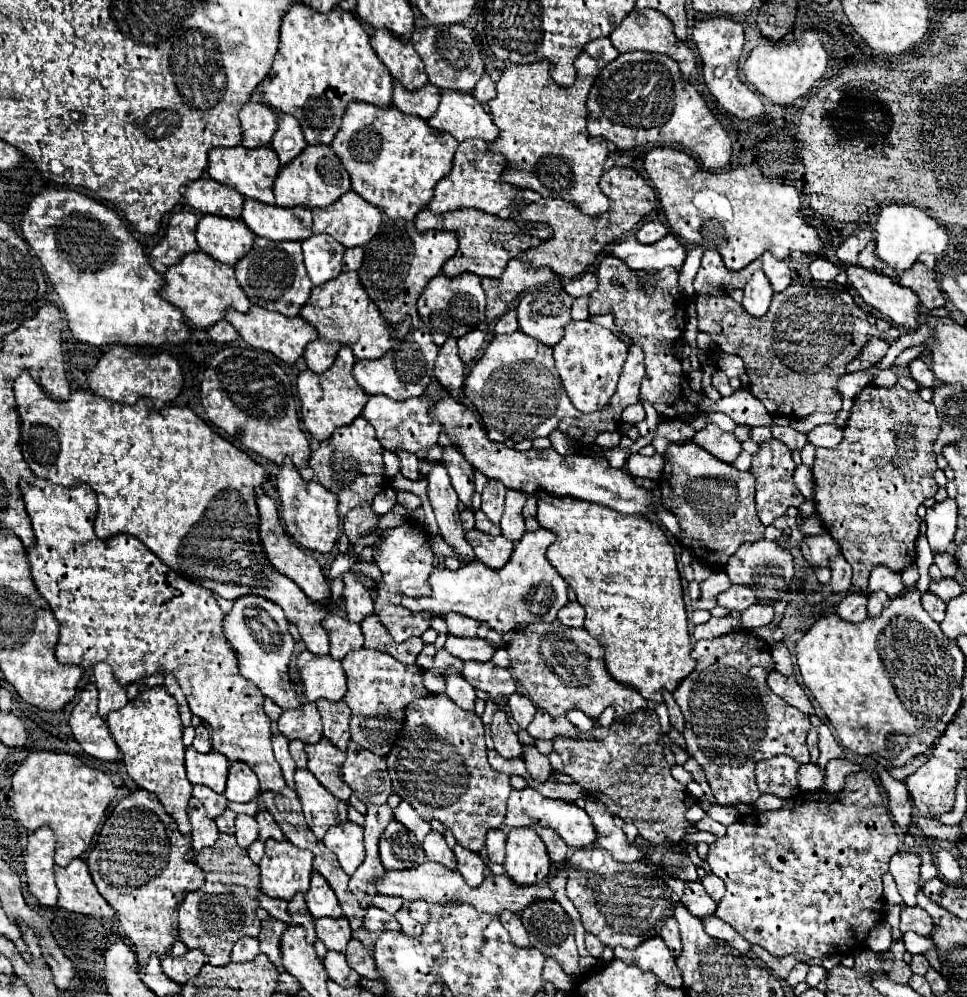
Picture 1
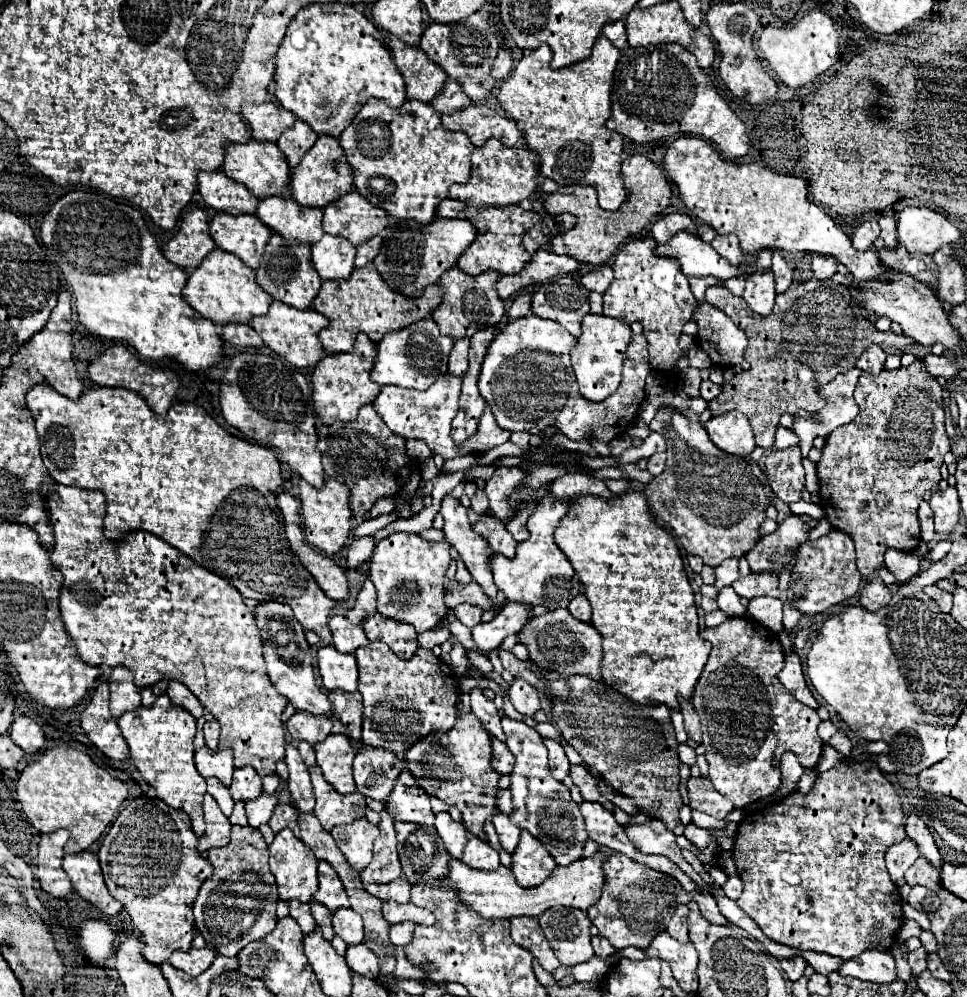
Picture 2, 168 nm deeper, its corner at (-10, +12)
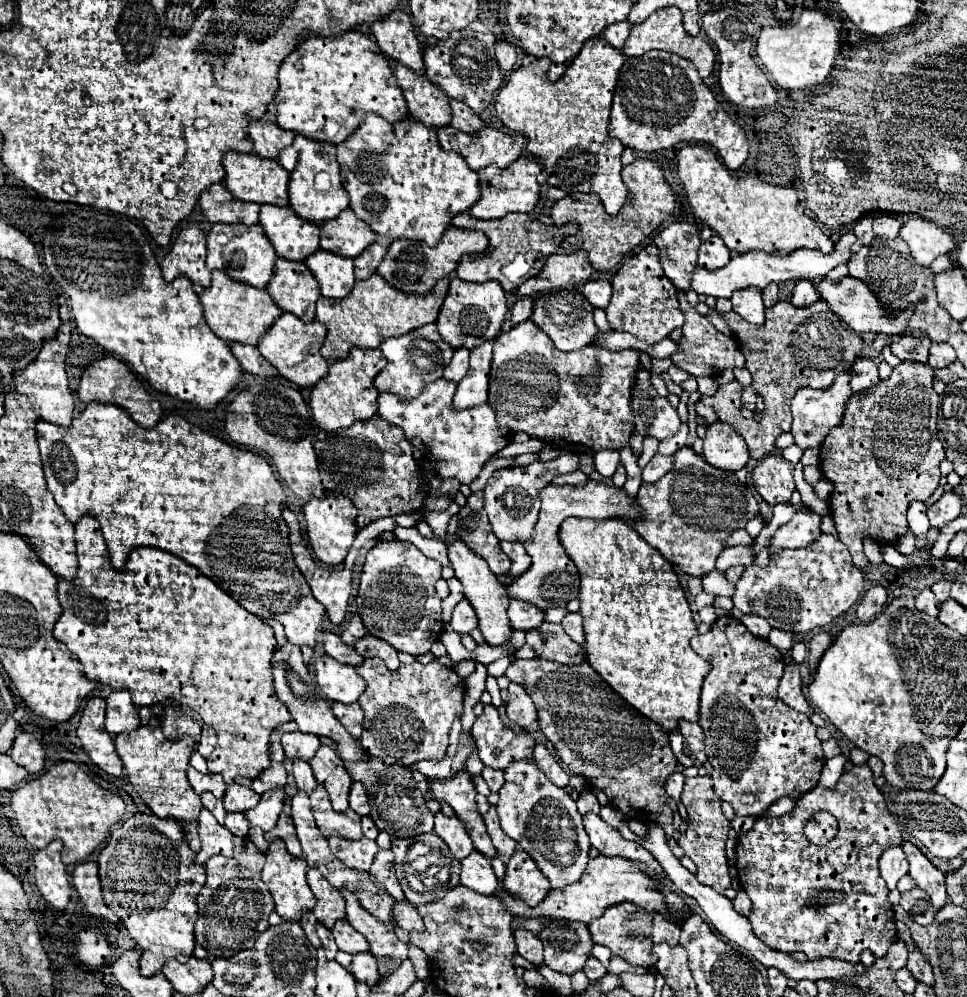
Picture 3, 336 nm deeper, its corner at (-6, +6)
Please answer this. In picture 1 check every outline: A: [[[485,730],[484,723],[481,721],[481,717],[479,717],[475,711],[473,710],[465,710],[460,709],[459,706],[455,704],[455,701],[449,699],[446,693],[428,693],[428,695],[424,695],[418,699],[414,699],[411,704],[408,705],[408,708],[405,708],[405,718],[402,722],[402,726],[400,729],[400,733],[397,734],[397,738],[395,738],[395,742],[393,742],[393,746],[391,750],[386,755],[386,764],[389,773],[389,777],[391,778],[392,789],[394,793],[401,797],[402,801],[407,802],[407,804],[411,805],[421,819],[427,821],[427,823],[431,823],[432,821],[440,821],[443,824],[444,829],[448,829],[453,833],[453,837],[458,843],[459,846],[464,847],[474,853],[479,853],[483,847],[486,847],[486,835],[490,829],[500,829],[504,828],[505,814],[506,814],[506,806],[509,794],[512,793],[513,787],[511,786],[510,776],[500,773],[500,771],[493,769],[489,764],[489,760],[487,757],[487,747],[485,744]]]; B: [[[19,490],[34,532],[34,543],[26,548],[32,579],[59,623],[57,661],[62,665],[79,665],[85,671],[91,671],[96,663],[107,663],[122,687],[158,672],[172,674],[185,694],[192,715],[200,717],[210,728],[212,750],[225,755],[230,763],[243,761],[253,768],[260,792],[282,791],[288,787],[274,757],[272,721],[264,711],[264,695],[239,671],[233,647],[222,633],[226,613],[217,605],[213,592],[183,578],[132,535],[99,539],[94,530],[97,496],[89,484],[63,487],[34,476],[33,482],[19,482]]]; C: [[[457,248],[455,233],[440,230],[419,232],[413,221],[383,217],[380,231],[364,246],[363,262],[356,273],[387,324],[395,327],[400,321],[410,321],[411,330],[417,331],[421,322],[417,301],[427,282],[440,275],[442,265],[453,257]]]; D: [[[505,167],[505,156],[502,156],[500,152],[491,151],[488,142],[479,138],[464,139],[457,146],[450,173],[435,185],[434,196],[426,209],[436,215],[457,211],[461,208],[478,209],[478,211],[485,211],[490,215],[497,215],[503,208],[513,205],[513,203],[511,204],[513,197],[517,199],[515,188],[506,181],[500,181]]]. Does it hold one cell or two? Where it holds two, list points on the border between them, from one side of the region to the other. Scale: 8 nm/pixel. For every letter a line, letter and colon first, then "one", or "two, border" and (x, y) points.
A: one
B: one
C: one
D: one

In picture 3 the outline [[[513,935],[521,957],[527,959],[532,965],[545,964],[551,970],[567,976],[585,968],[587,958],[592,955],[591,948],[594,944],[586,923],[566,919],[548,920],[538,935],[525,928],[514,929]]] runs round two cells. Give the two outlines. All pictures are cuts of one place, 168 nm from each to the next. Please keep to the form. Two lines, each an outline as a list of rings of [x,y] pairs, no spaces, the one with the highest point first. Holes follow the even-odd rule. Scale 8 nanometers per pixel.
[[[548,920],[538,933],[544,946],[544,964],[570,976],[585,968],[594,944],[586,923]]]
[[[525,928],[514,929],[513,935],[521,957],[535,966],[544,964],[544,946],[538,935]]]

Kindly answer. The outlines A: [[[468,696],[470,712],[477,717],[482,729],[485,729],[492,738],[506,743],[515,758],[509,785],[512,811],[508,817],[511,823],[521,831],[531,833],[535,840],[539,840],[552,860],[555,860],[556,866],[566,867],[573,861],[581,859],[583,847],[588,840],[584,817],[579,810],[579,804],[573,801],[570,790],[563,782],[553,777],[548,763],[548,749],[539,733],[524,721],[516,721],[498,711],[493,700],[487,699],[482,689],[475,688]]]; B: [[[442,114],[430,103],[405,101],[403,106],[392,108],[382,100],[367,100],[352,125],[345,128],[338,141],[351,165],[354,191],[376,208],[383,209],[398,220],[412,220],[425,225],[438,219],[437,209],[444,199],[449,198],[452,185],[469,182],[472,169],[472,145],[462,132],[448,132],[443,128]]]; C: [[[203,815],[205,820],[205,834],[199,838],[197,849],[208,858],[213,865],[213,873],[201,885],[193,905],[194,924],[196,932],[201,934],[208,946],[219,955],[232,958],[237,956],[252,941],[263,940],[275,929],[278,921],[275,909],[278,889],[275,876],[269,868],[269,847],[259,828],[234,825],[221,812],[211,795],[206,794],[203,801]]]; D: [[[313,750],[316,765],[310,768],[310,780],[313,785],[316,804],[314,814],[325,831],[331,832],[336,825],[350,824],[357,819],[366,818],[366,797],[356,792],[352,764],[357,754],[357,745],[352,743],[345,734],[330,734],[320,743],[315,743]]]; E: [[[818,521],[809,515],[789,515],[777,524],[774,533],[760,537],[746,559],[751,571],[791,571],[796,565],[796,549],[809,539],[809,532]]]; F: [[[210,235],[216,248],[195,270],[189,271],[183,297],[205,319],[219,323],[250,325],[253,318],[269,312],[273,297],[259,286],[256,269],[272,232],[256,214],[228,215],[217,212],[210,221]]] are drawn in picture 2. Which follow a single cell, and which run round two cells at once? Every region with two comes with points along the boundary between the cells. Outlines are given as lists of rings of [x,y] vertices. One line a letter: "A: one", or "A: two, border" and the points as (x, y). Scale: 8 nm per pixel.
A: two, border (502, 714), (501, 727), (506, 735), (506, 742)
B: one
C: two, border (232, 826), (230, 828), (229, 841), (221, 847), (210, 848), (205, 854)
D: two, border (316, 765), (319, 767), (323, 778), (332, 788), (342, 794), (355, 792)
E: one
F: two, border (216, 248), (218, 247), (228, 253), (235, 254), (245, 264), (255, 270)

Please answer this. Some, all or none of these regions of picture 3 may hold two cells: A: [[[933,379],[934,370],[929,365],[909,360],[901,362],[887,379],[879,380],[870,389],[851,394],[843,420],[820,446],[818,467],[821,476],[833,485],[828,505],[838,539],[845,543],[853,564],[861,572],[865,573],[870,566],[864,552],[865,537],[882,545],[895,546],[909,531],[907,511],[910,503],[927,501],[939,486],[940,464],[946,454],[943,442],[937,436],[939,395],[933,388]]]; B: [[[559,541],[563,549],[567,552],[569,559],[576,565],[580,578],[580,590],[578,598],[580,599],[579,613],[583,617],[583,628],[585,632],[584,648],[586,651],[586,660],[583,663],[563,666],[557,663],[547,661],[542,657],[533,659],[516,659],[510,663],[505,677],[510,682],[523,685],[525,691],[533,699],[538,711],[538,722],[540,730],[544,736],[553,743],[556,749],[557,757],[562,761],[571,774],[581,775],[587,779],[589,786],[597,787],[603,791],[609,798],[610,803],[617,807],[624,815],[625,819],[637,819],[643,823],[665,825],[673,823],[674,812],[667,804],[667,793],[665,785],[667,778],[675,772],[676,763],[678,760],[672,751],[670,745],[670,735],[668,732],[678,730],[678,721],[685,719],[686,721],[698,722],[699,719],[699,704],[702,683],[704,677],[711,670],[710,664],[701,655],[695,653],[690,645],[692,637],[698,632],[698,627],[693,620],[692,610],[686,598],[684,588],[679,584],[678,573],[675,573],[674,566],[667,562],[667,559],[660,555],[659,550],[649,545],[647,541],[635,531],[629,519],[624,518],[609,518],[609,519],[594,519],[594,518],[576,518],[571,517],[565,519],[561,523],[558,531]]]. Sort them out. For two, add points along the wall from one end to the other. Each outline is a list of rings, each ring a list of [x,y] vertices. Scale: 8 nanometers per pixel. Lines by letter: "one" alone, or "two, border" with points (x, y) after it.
A: one
B: two, border (586, 659), (588, 664), (616, 692), (637, 710), (668, 731)

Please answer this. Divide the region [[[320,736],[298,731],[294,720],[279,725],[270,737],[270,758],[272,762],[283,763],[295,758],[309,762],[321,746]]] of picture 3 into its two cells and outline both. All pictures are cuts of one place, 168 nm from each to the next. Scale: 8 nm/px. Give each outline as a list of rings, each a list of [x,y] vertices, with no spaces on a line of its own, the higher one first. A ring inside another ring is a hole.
[[[289,720],[288,723],[284,723],[279,725],[273,730],[273,733],[270,737],[270,758],[272,762],[283,763],[286,761],[286,756],[284,754],[284,750],[281,744],[281,736],[285,732],[291,732],[298,730],[297,725],[294,720]]]
[[[298,730],[283,733],[281,744],[286,758],[290,761],[298,758],[309,762],[315,756],[319,746],[322,745],[319,737]]]

